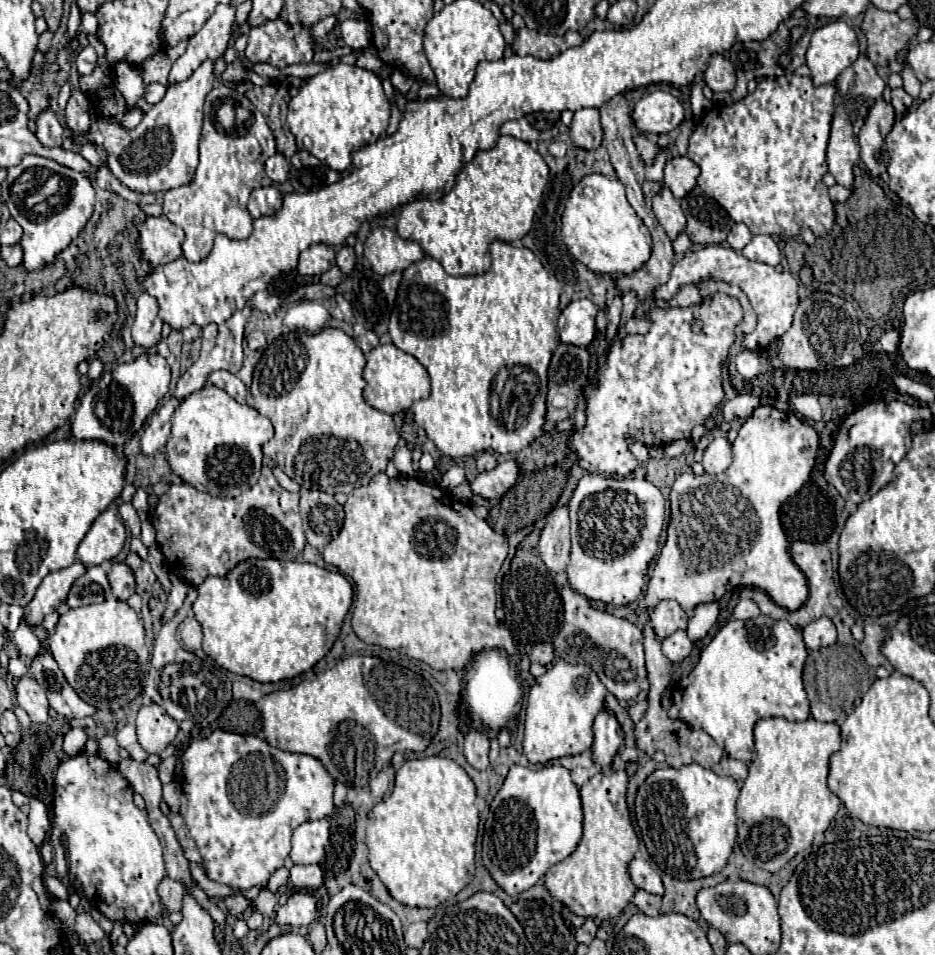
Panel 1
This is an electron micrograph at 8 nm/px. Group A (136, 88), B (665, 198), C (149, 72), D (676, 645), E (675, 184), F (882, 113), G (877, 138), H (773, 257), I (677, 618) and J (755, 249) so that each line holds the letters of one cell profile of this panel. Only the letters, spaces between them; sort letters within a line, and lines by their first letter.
A
B
C
D
E
F G
H J
I

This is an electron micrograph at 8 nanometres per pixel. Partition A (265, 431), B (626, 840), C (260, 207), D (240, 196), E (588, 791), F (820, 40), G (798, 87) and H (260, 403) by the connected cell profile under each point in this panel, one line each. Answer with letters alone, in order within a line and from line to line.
A
B E
C
D
F
G
H

